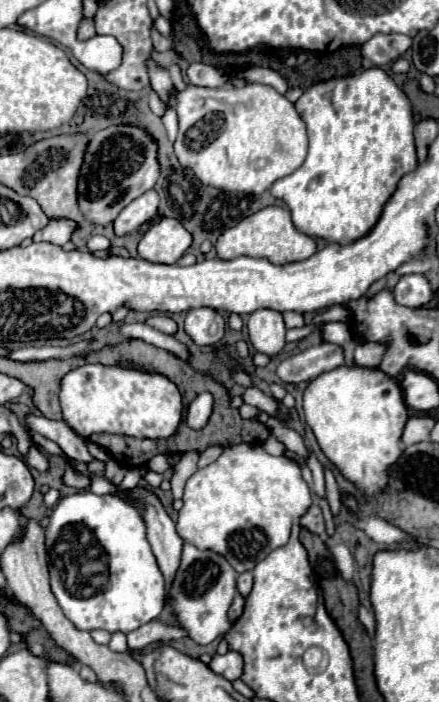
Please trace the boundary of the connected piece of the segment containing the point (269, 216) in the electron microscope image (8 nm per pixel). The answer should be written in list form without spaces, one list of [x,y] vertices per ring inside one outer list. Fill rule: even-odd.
[[[264,207],[258,213],[242,219],[238,225],[226,229],[216,241],[216,251],[220,259],[236,259],[240,255],[248,257],[266,257],[276,265],[304,261],[316,253],[316,241],[294,229],[290,211],[282,207]]]

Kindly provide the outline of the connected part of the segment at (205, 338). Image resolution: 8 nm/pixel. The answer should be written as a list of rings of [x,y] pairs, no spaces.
[[[200,307],[188,311],[184,329],[196,345],[216,345],[224,337],[226,323],[214,309]]]

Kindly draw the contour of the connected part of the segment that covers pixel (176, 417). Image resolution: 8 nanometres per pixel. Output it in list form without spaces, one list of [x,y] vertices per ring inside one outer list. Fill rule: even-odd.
[[[86,363],[64,375],[60,383],[60,407],[62,421],[82,439],[88,439],[92,433],[116,433],[140,439],[170,437],[182,419],[182,395],[168,377],[100,363]]]

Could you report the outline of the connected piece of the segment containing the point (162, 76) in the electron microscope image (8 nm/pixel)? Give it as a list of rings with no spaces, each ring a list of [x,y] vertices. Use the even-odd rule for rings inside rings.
[[[152,57],[146,61],[146,69],[148,69],[148,75],[150,75],[150,83],[152,83],[152,89],[168,103],[168,89],[172,89],[172,79],[168,75],[166,69],[162,69]]]

